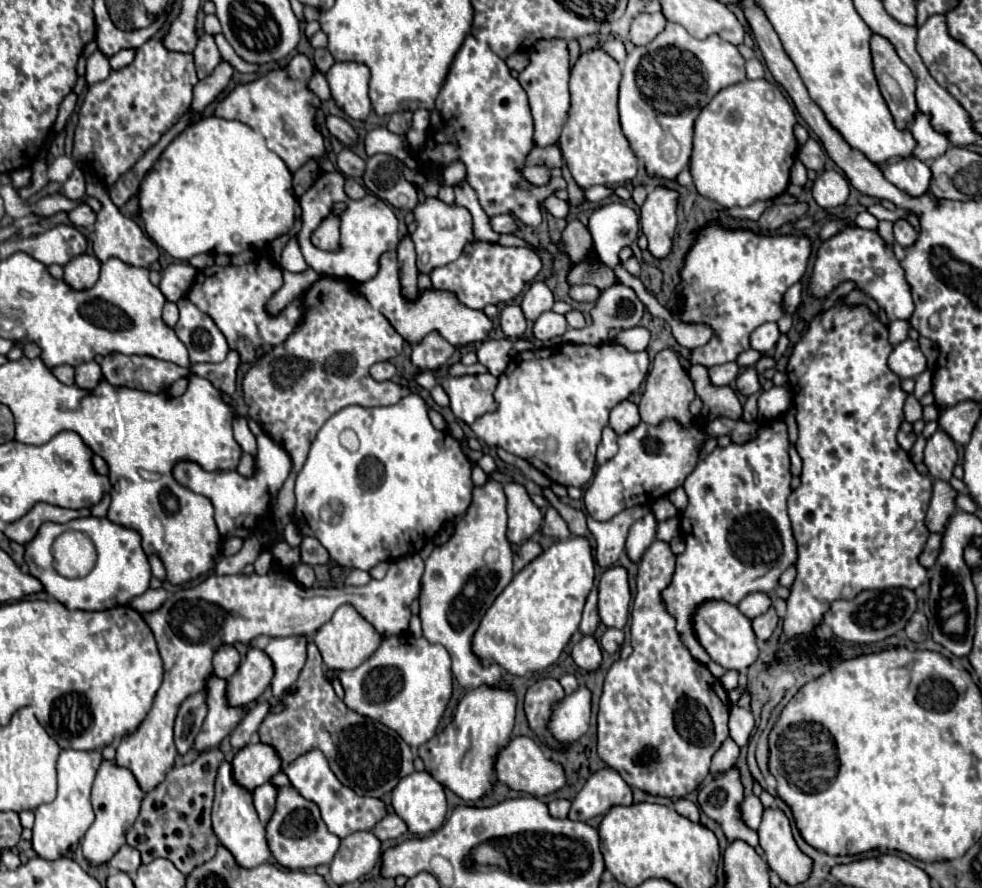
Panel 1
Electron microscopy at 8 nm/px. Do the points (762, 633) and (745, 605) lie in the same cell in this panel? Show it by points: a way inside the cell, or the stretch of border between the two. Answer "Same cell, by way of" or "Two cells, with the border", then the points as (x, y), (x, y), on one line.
Two cells, with the border (751, 620), (755, 619), (755, 617), (759, 617), (759, 615), (763, 615), (763, 613), (766, 613), (772, 606)

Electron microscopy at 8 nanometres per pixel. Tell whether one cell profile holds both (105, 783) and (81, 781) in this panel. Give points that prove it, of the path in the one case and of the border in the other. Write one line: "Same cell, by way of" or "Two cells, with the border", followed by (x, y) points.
Two cells, with the border (80, 844), (80, 840), (85, 836), (87, 829), (95, 820), (95, 814), (90, 802), (90, 794), (93, 781), (96, 779), (97, 769), (104, 760)

